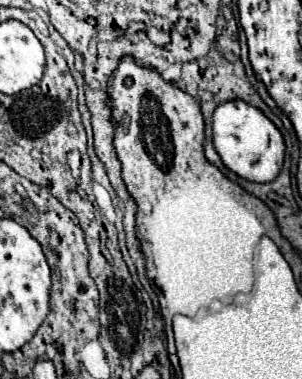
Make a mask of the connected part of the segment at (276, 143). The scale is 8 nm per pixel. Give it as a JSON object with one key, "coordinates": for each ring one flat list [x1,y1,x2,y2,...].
{"coordinates":[[230,100,214,110,212,144,228,170,252,182,272,182,282,168,286,150,284,138,274,122,266,118,260,108,244,100]]}

